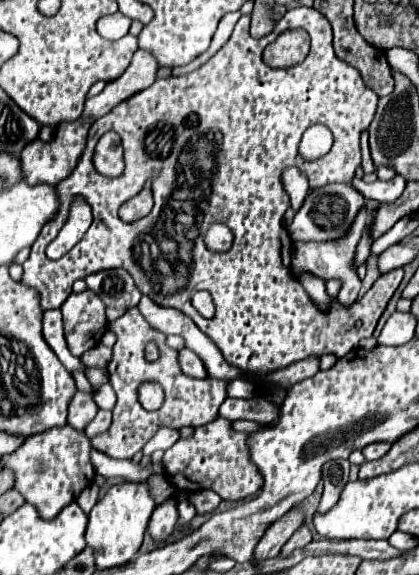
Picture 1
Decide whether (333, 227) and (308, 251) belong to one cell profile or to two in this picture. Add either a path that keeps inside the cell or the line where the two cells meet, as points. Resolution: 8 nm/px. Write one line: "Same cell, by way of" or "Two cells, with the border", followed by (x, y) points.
Two cells, with the border (294, 242), (322, 243), (343, 238), (343, 235), (346, 235), (347, 231), (352, 227), (359, 211), (365, 209)

